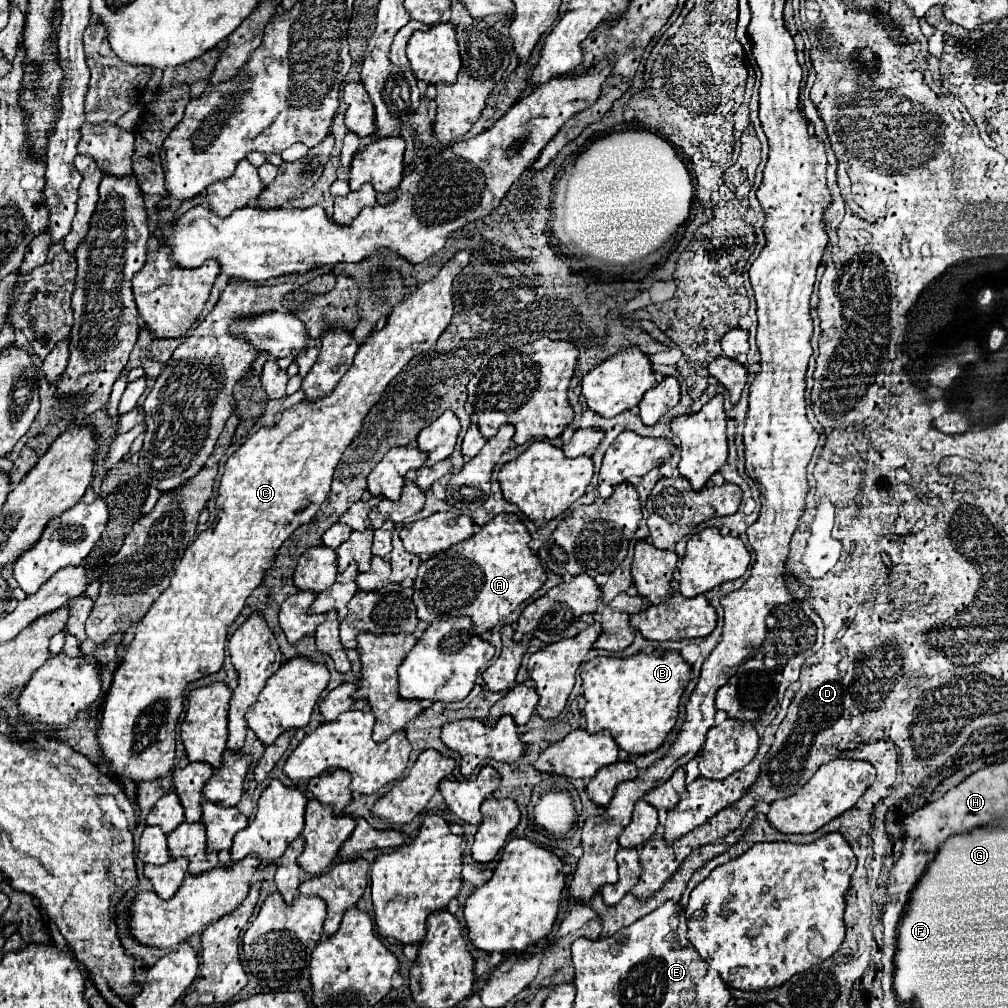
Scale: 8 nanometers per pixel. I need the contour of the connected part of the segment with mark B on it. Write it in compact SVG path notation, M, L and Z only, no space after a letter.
M638 652L628 658L598 656L584 664L584 716L586 730L600 732L608 730L616 744L628 754L654 752L676 726L680 698L690 682L690 664L680 652Z

